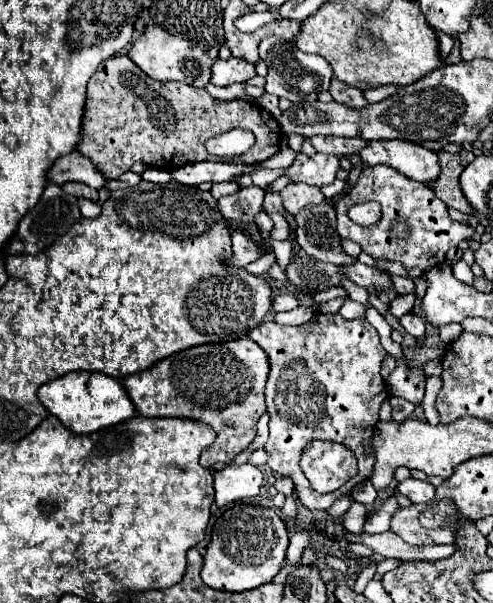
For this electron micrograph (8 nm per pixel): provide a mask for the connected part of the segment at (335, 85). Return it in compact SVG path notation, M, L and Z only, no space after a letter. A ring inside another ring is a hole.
M331 79L329 91L331 91L333 99L339 101L339 103L345 103L345 105L351 105L351 107L363 107L363 105L367 105L367 99L363 97L361 89L353 87L353 85L345 85L339 79Z

